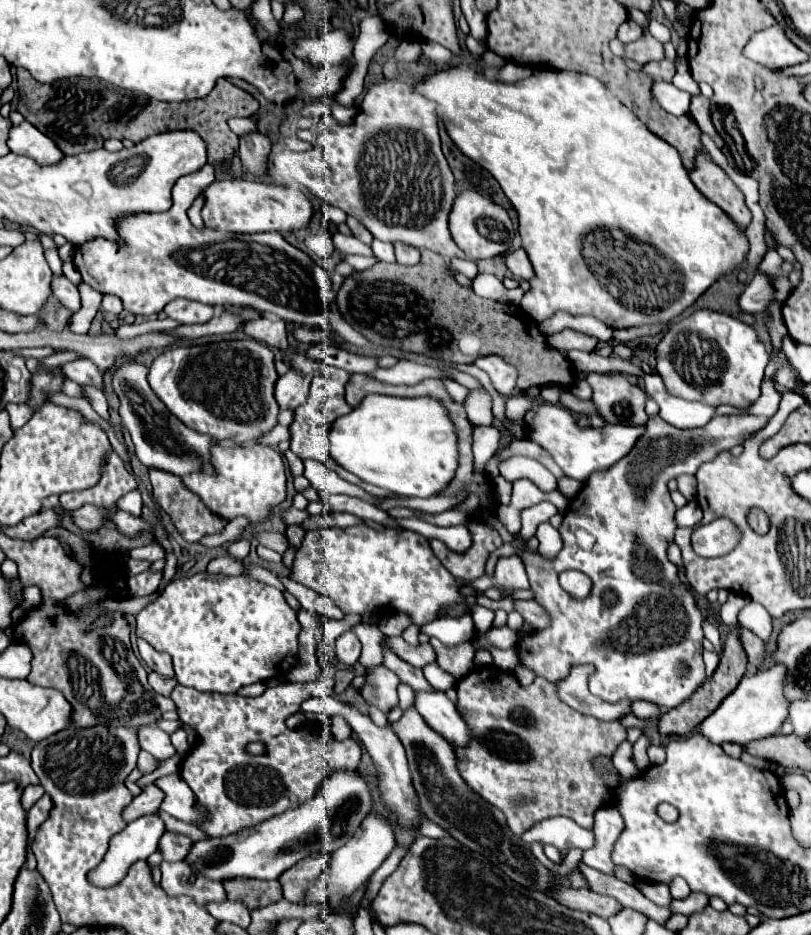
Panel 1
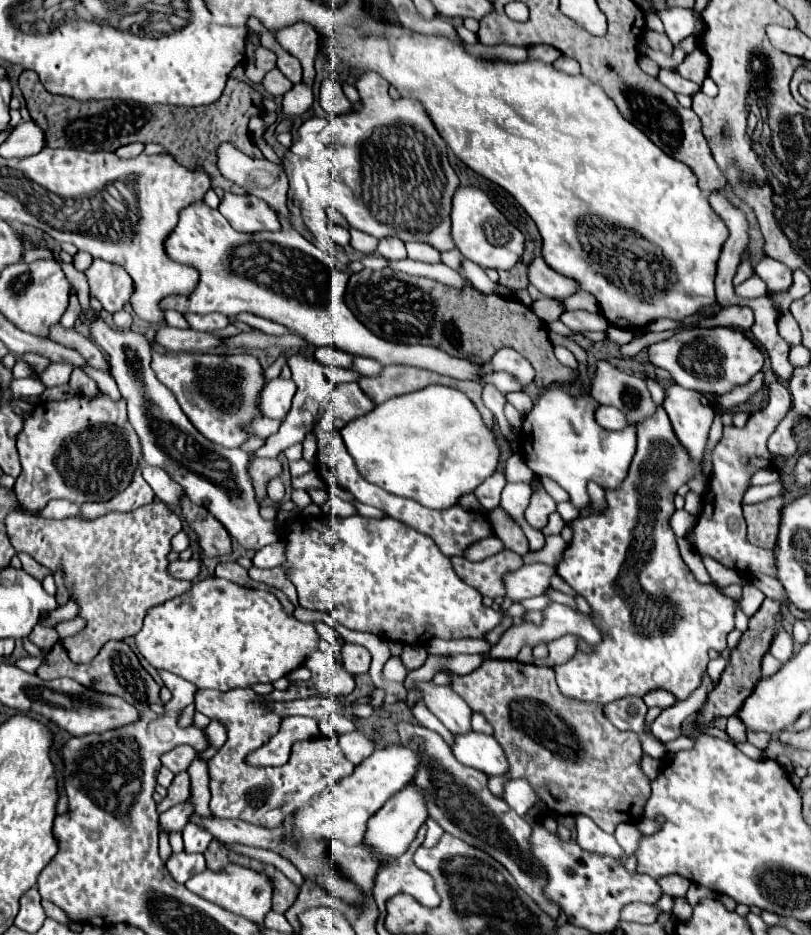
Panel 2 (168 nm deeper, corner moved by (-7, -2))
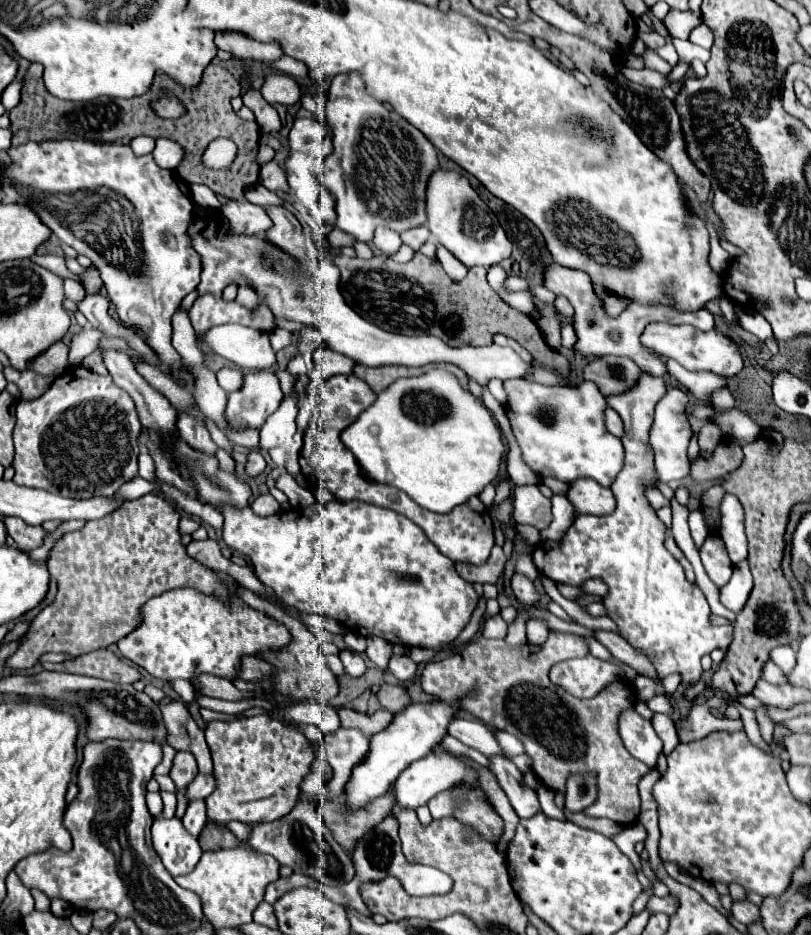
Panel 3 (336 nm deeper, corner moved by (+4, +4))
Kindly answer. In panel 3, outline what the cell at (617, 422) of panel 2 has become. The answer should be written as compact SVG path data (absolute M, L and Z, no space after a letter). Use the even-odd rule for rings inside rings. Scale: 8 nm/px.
M606 407L606 411L604 411L604 419L606 419L606 427L608 427L608 431L610 431L612 435L616 435L616 437L622 437L622 419L620 419L620 415L618 415L614 409Z

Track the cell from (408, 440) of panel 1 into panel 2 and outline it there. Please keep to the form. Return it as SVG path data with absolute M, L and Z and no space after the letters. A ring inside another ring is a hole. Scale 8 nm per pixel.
M431 385L415 393L391 397L389 401L377 405L371 413L345 425L341 429L341 436L347 445L347 451L357 463L359 473L369 483L379 485L393 495L413 499L427 509L453 507L459 497L473 493L477 485L493 475L501 459L495 431L485 425L481 413L467 395L447 385Z

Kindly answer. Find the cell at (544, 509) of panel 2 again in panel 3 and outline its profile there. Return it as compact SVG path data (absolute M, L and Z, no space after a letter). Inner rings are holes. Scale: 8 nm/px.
M520 485L514 489L514 519L516 523L528 523L536 529L544 529L552 521L550 499L546 499L538 485Z

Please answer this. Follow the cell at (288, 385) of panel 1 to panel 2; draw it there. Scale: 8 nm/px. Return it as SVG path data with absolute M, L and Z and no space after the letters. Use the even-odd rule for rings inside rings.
M273 379L259 393L259 413L267 419L283 419L291 409L295 383L291 379Z

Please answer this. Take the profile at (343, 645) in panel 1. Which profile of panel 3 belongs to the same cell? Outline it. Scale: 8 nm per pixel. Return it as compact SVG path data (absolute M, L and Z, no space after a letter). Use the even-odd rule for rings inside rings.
M340 649L338 653L340 661L344 663L344 671L352 677L360 677L364 671L366 671L366 663L364 663L364 657L352 649Z

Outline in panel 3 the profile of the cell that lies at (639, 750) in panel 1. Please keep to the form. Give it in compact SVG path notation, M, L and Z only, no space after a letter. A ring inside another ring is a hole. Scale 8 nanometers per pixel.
M692 705L688 715L676 721L676 729L678 739L682 743L690 743L706 737L712 731L744 731L744 725L740 719L732 721L724 717L722 719L714 717L706 705Z

